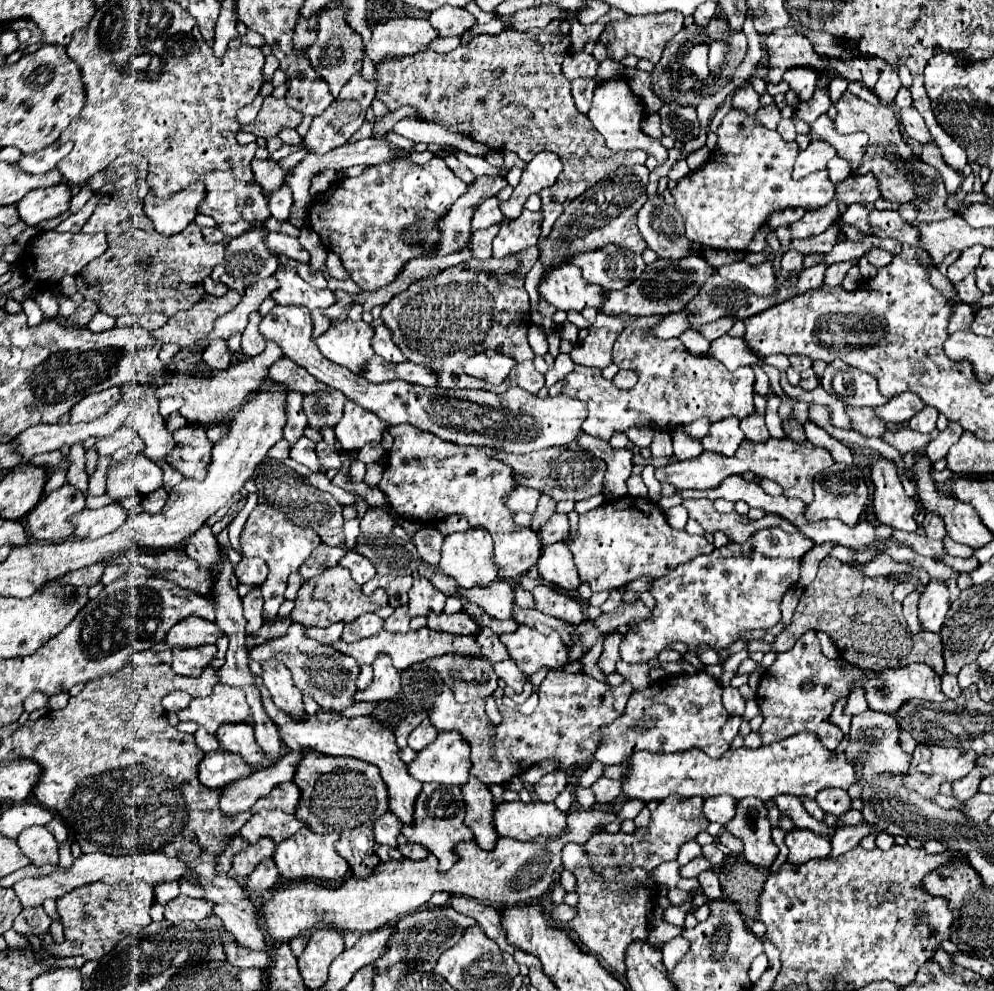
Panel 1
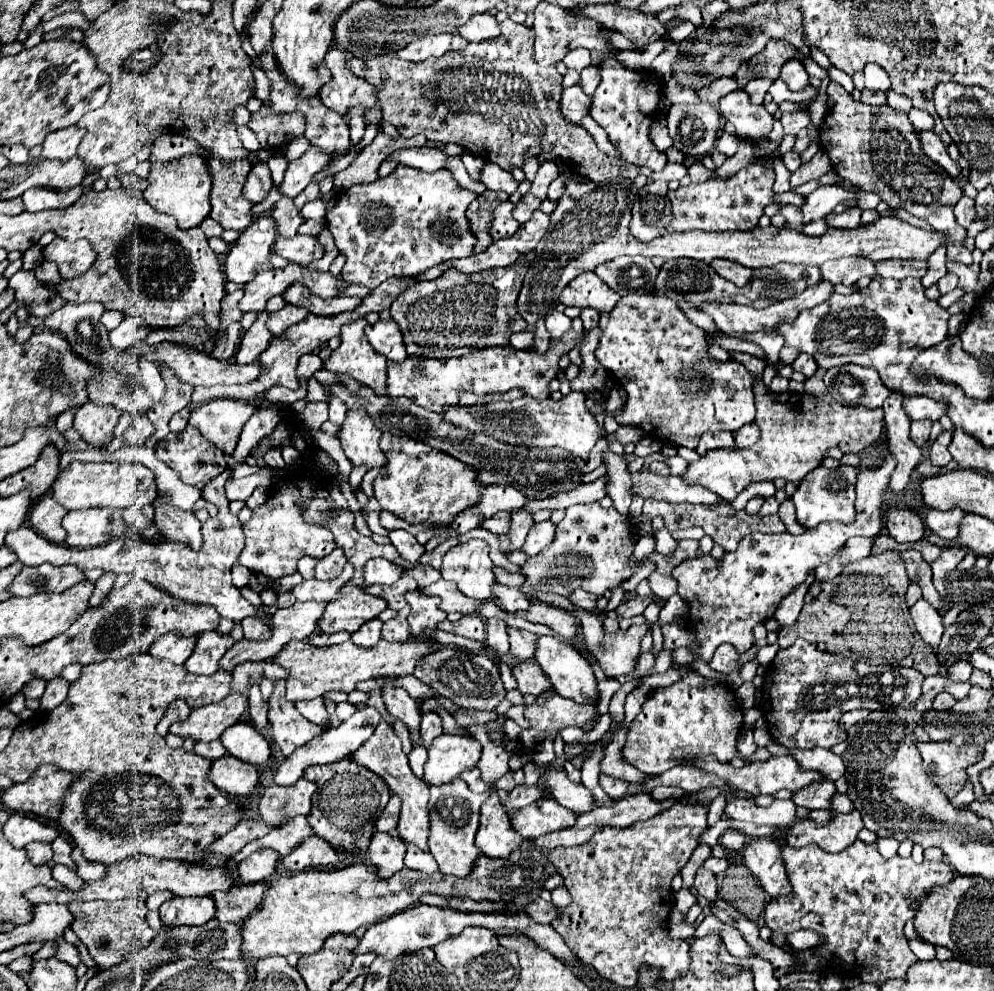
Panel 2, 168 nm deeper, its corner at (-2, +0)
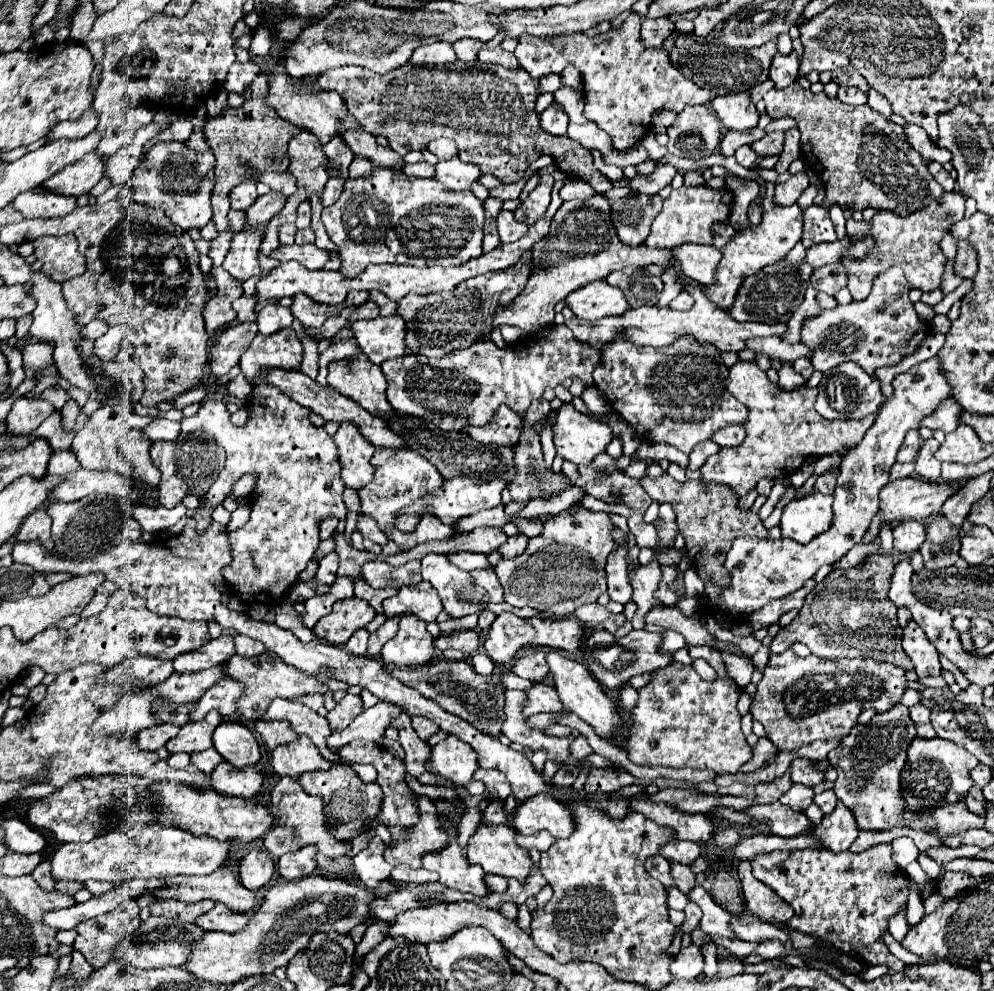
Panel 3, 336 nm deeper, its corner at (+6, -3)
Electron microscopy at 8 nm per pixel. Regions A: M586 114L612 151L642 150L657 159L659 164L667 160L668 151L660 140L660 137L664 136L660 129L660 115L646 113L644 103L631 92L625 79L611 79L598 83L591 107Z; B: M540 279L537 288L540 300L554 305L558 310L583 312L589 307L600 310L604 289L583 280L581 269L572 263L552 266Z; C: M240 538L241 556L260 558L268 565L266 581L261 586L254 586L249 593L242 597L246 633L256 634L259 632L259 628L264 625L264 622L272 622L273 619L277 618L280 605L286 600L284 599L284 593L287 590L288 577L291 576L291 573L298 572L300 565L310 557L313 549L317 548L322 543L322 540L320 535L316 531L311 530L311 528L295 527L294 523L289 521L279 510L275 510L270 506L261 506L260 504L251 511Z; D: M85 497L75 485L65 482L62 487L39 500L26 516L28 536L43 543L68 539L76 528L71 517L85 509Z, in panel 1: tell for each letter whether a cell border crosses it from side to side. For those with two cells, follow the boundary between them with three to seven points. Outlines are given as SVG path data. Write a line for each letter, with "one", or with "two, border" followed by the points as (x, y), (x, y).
A: two, border (645, 112), (639, 124), (640, 128), (647, 135), (659, 139)
B: one
C: two, border (260, 586), (259, 591), (263, 602), (261, 616), (264, 621)
D: one

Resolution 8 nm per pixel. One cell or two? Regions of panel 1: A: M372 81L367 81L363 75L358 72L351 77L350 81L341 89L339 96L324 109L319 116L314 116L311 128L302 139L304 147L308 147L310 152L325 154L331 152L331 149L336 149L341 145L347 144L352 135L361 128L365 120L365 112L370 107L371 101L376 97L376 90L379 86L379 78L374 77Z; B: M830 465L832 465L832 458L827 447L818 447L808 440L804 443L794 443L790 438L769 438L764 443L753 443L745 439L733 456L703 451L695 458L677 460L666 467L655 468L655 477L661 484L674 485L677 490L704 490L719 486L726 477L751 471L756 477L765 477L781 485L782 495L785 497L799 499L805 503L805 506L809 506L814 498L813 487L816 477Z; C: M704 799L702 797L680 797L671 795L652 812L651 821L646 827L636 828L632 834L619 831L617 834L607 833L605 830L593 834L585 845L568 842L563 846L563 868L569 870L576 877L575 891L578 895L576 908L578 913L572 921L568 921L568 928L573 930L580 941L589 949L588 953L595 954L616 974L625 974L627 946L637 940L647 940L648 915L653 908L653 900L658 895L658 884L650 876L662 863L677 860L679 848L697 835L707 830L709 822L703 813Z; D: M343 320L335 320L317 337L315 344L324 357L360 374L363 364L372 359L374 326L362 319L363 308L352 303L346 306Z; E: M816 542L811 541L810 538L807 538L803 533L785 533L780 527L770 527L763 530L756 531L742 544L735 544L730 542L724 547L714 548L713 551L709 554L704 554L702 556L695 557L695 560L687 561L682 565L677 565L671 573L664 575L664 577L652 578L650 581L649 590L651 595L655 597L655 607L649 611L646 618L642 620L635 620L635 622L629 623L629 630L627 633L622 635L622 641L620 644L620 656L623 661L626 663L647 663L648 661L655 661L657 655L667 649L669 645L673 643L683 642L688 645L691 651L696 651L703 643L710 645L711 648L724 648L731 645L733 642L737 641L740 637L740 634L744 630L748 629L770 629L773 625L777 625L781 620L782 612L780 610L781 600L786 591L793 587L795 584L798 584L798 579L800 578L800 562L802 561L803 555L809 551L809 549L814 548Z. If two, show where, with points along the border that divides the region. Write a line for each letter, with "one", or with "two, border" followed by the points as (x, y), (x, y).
A: one
B: one
C: one
D: one
E: one

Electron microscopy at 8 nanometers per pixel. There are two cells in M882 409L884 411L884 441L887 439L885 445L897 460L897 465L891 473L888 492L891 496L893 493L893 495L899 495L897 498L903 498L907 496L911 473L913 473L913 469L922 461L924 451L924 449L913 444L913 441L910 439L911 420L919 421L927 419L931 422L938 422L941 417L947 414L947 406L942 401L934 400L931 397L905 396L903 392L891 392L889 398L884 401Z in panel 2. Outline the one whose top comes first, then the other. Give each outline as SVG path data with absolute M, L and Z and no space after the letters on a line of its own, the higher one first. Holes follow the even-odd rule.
M891 392L884 401L884 428L887 439L885 445L895 456L897 465L891 473L888 488L889 495L899 495L897 498L907 496L911 473L923 459L924 449L917 447L910 439L911 420L904 413L903 404L905 395L903 392Z
M926 396L904 397L903 410L910 420L929 420L938 422L947 414L947 406L942 401L937 401Z

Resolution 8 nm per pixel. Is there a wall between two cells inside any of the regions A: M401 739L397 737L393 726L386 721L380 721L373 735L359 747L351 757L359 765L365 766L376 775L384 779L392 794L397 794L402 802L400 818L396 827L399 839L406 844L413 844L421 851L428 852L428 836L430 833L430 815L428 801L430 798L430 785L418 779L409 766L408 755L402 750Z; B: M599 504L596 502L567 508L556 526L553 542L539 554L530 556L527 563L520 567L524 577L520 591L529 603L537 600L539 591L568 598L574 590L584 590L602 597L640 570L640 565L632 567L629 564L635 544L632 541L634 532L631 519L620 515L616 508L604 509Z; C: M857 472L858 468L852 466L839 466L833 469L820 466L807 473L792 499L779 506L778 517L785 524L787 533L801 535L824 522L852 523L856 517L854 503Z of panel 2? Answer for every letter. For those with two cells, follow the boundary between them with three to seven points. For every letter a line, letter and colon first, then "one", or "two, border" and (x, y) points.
A: one
B: one
C: two, border (792, 499), (796, 520), (806, 529)

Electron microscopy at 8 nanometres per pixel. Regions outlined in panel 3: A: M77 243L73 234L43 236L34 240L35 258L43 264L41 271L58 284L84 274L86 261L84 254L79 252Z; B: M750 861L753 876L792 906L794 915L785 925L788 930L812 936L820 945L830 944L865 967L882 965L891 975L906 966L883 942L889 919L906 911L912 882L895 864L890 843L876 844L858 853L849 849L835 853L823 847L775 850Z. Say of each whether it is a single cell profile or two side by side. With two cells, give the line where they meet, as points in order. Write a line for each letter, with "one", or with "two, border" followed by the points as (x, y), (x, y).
A: one
B: one

